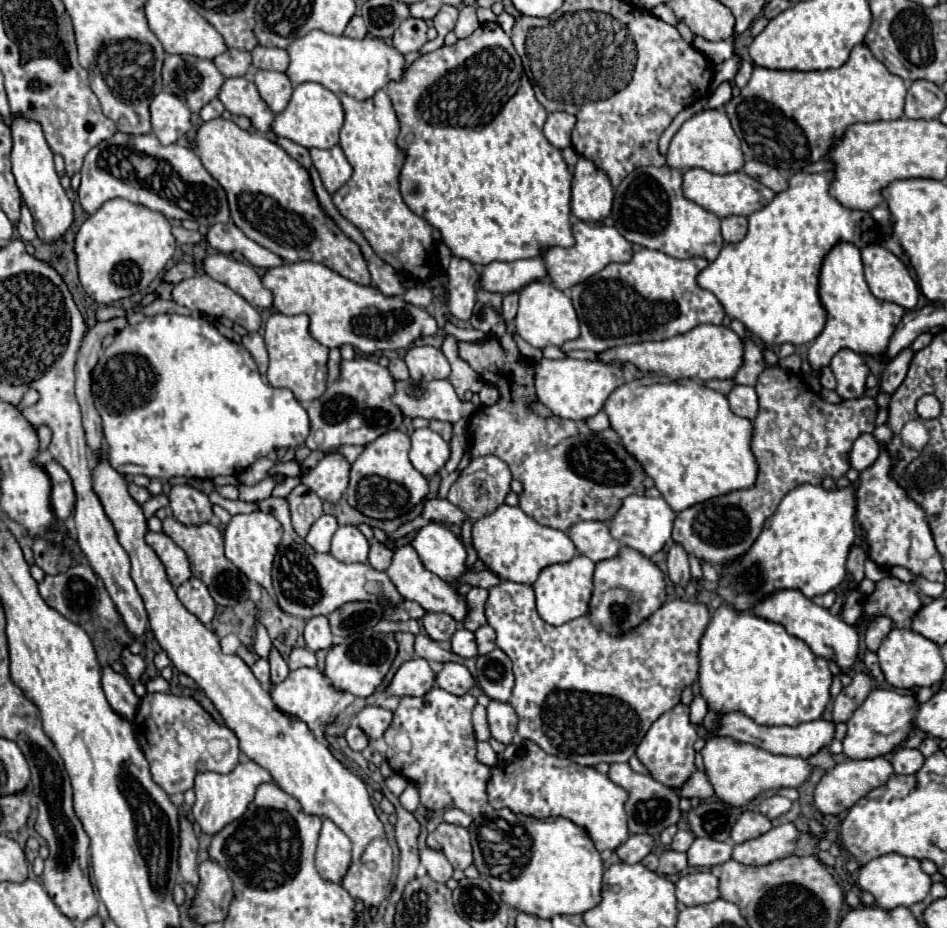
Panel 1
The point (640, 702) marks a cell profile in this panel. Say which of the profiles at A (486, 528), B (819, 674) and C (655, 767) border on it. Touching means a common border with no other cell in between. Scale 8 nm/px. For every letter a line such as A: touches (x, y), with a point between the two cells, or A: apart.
A: touches (517, 582)
B: touches (699, 648)
C: touches (651, 725)

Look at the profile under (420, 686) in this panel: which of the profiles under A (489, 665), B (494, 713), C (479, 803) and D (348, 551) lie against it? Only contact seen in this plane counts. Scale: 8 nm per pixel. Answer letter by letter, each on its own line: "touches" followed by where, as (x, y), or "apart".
A: apart
B: apart
C: touches (417, 696)
D: apart

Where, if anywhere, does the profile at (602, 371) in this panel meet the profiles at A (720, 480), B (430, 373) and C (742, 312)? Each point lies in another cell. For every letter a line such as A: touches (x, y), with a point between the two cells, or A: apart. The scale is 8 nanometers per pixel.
A: touches (611, 393)
B: apart
C: apart

